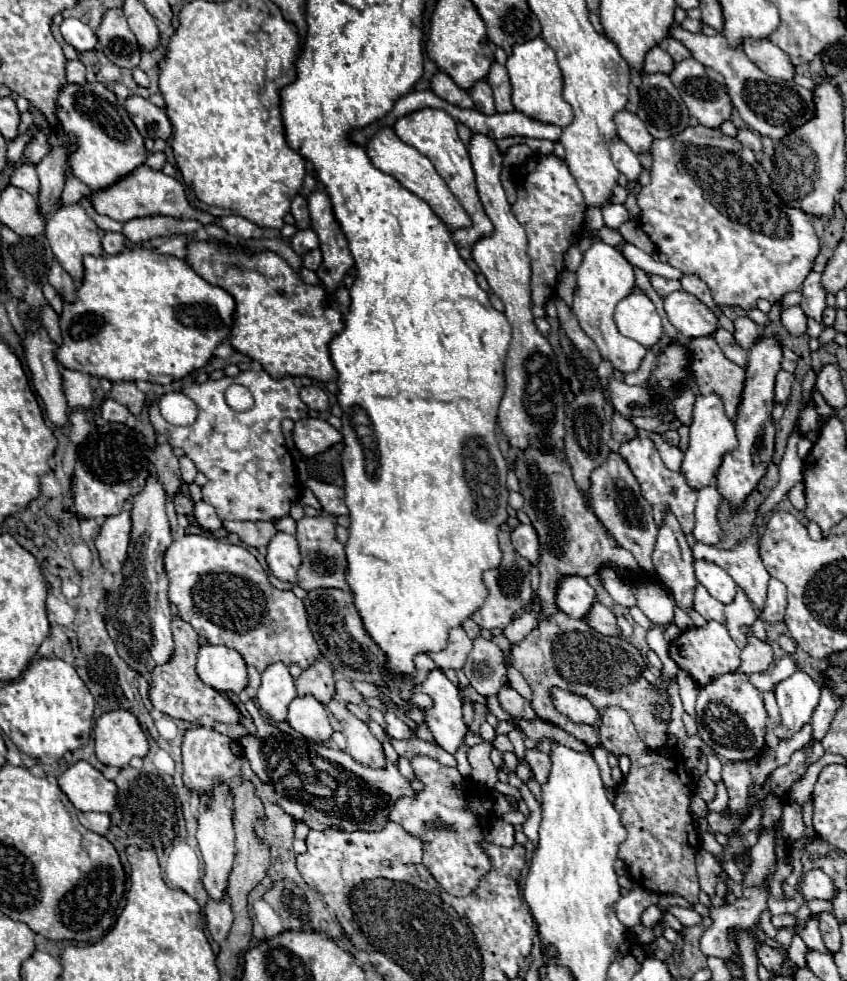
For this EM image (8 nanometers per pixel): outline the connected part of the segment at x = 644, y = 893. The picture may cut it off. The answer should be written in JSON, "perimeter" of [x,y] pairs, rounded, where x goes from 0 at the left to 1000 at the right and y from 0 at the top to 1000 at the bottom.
{"perimeter":[[[746,905],[739,913],[732,913],[725,928],[727,928],[727,934],[730,938],[746,946],[751,942],[756,942],[756,932],[770,924],[770,922],[777,922],[777,911],[772,909],[765,909],[763,905]]]}

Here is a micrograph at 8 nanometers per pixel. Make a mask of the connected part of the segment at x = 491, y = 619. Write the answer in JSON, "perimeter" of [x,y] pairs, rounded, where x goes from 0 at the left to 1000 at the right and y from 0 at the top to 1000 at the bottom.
{"perimeter":[[[590,542],[588,544],[588,552],[590,552],[590,561],[593,561],[593,573],[588,579],[574,581],[571,583],[571,595],[576,599],[576,608],[571,612],[571,616],[555,628],[567,640],[581,642],[581,640],[597,640],[600,634],[607,630],[607,626],[619,620],[626,612],[628,612],[628,599],[626,599],[626,579],[628,573],[621,571],[619,567],[614,567],[602,552],[602,544],[600,542]]]}

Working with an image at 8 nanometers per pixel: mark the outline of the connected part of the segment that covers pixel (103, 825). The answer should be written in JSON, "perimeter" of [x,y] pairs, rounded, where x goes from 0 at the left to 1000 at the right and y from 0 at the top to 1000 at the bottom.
{"perimeter":[[[92,828],[92,836],[97,838],[99,844],[113,848],[113,850],[125,850],[130,842],[130,832],[120,828]]]}

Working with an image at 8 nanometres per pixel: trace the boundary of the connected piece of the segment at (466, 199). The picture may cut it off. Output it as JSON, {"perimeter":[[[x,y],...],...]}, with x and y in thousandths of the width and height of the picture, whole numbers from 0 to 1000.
{"perimeter":[[[498,110],[498,112],[491,112],[491,114],[484,114],[475,120],[470,120],[465,124],[465,135],[468,139],[489,149],[494,155],[498,155],[503,161],[508,161],[508,165],[512,167],[515,175],[527,183],[527,188],[531,190],[534,198],[538,200],[538,204],[548,210],[548,214],[553,216],[553,220],[557,222],[560,230],[557,232],[550,232],[550,234],[538,234],[536,236],[536,247],[541,251],[555,251],[560,249],[564,243],[569,243],[569,239],[579,239],[581,234],[581,226],[576,224],[571,212],[569,212],[569,206],[564,202],[564,196],[562,196],[562,183],[560,183],[560,173],[557,173],[557,167],[555,167],[555,161],[553,161],[553,153],[548,149],[548,145],[541,141],[541,135],[538,135],[538,124],[534,118],[529,118],[524,112],[519,110]]]}

